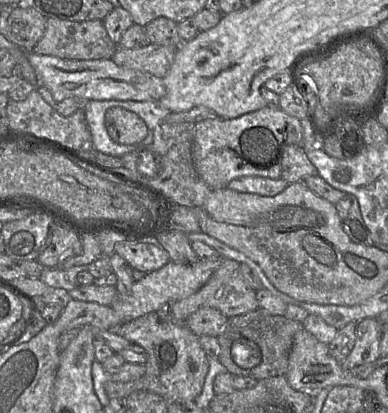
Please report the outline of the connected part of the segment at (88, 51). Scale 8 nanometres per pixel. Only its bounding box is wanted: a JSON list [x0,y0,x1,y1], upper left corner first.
[33,17,118,60]

